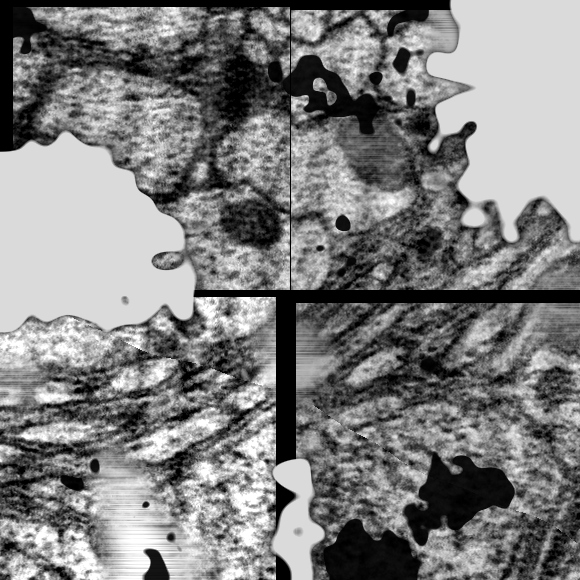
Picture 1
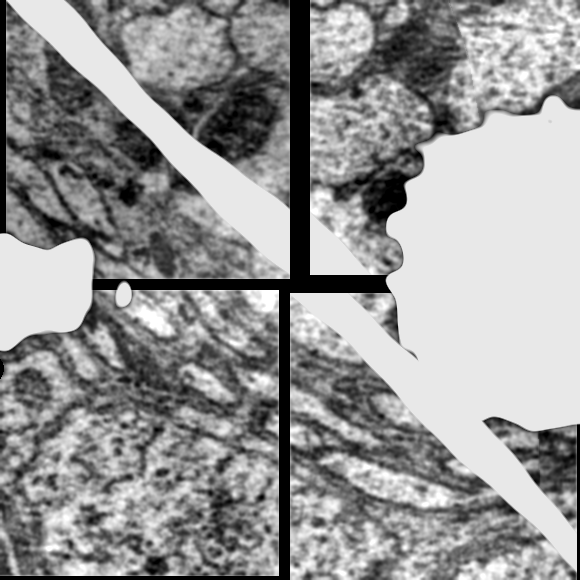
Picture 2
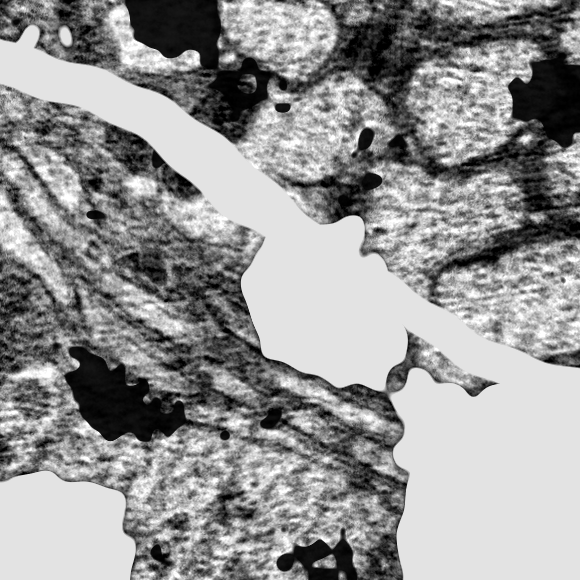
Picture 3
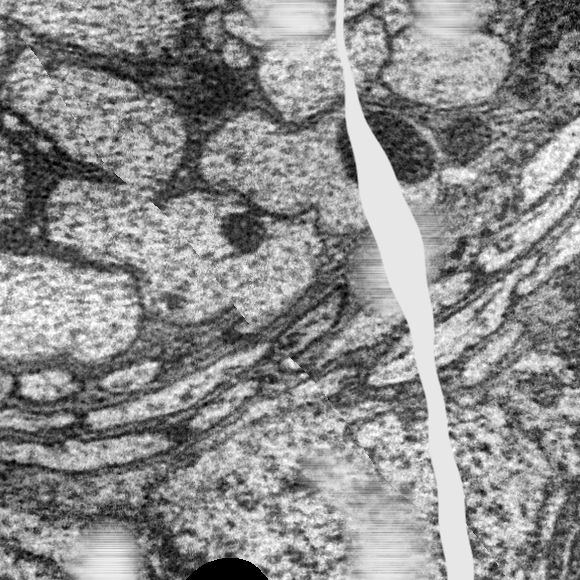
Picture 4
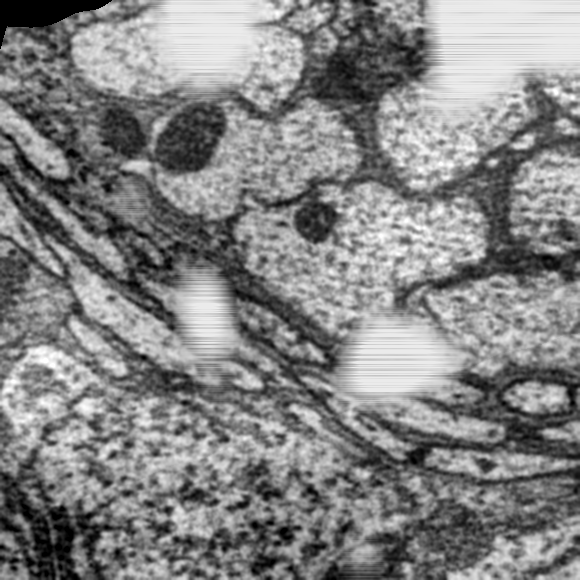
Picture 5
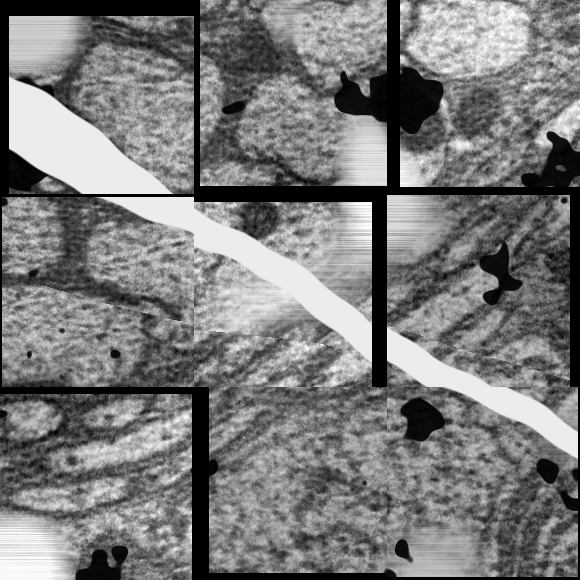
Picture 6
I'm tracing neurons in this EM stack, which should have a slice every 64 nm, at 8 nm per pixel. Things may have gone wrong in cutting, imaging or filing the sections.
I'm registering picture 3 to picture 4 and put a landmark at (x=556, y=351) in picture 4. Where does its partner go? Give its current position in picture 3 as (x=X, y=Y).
(x=25, y=365)

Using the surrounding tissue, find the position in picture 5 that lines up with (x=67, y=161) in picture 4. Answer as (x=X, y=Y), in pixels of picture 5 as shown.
(x=472, y=178)

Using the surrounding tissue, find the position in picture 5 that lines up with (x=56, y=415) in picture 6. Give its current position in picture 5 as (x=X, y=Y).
(x=512, y=395)

